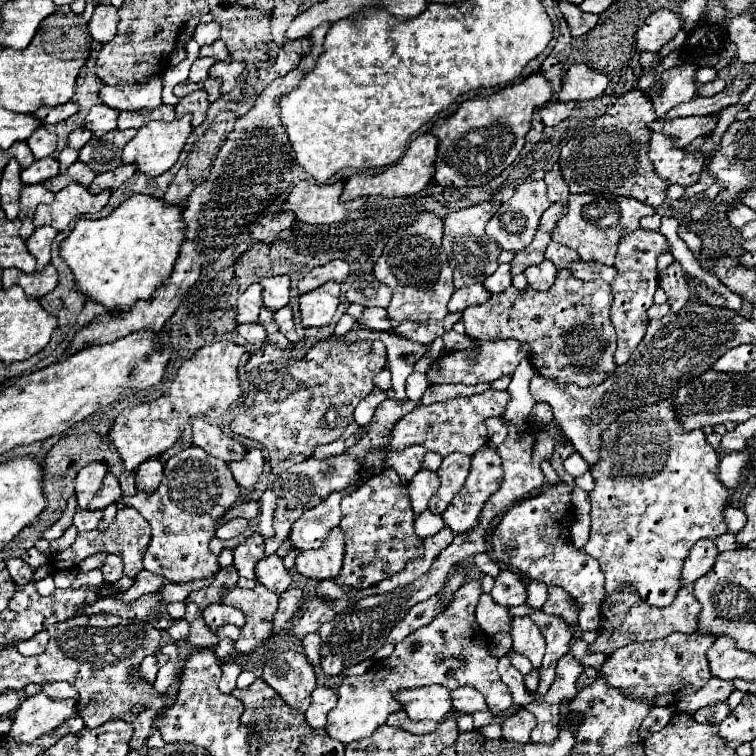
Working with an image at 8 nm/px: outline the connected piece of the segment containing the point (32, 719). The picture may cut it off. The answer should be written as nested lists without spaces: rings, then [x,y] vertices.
[[[35,694],[15,710],[15,722],[9,732],[17,742],[31,744],[39,736],[55,730],[63,720],[77,712],[77,700],[51,700],[47,694]]]

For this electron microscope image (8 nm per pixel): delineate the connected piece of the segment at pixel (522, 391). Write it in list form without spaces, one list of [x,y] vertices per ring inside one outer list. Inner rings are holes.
[[[525,358],[525,360],[517,366],[515,374],[511,376],[511,384],[509,384],[509,388],[507,388],[507,392],[511,394],[511,400],[509,400],[509,404],[507,404],[507,412],[505,412],[503,418],[505,418],[507,422],[511,422],[511,424],[513,424],[515,428],[519,428],[519,430],[525,430],[525,428],[527,428],[529,410],[531,410],[533,404],[535,404],[535,400],[533,400],[533,396],[531,396],[531,392],[529,392],[529,380],[531,380],[533,374],[535,374],[535,368],[533,368],[531,360]]]

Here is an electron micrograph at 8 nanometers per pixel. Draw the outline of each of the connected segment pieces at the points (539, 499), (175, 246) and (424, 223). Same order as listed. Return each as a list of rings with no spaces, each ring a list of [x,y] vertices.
[[[559,482],[557,486],[545,486],[541,494],[509,508],[493,532],[491,550],[499,564],[521,572],[527,580],[561,586],[579,604],[579,628],[597,630],[601,620],[599,608],[605,598],[605,576],[597,560],[577,550],[571,542],[571,526],[575,522],[571,492],[573,488]]]
[[[131,196],[117,210],[105,218],[81,218],[73,232],[61,242],[59,254],[75,276],[75,288],[87,298],[103,304],[109,310],[127,310],[137,300],[147,300],[155,288],[171,274],[171,268],[179,254],[179,244],[183,240],[183,220],[181,206],[165,206],[163,200],[151,200],[151,196]]]
[[[421,212],[415,222],[391,234],[387,248],[375,262],[373,274],[379,282],[387,284],[393,290],[393,300],[387,308],[391,328],[397,328],[403,320],[443,320],[449,310],[447,302],[455,292],[453,270],[449,266],[447,254],[441,246],[443,238],[443,218],[433,212]]]

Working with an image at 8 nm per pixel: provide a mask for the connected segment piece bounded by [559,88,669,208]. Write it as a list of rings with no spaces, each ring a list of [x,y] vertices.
[[[629,90],[623,94],[607,112],[593,120],[593,124],[583,130],[577,138],[571,138],[561,150],[561,172],[573,194],[583,192],[603,192],[603,194],[623,194],[633,196],[643,204],[653,208],[661,206],[667,192],[667,182],[659,180],[651,160],[647,158],[651,130],[647,124],[655,120],[655,110],[651,100],[639,90]]]

